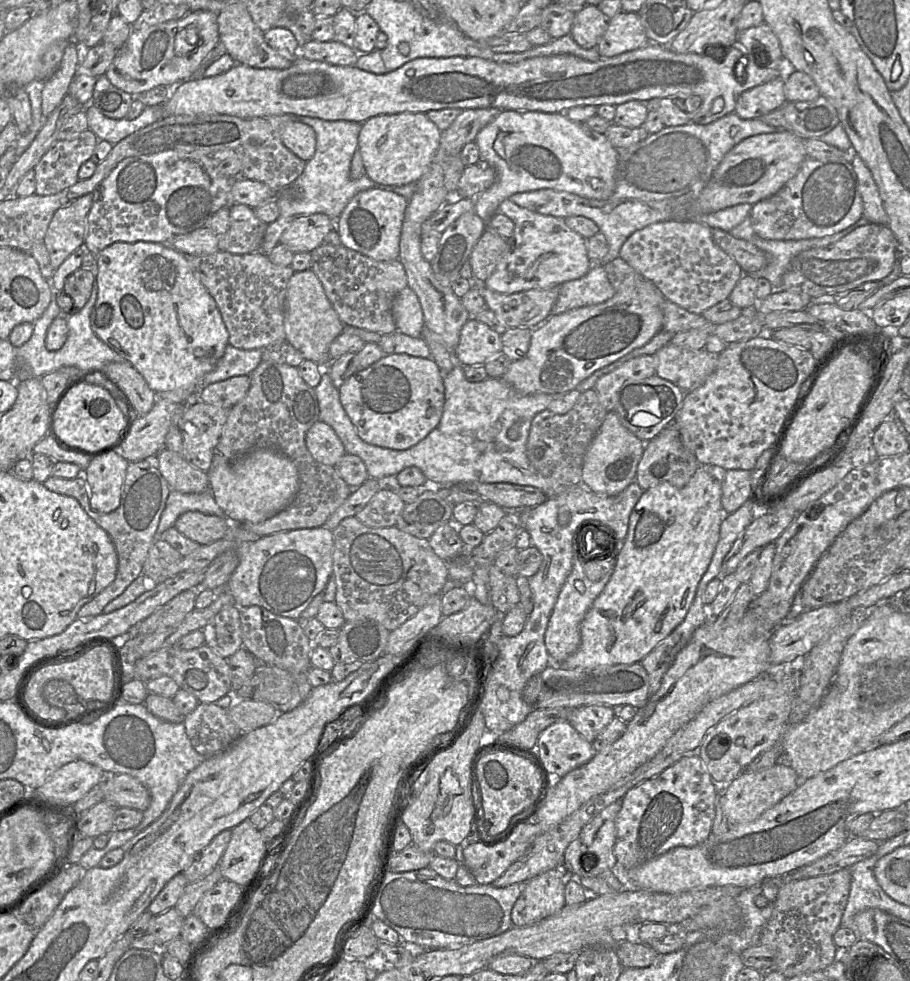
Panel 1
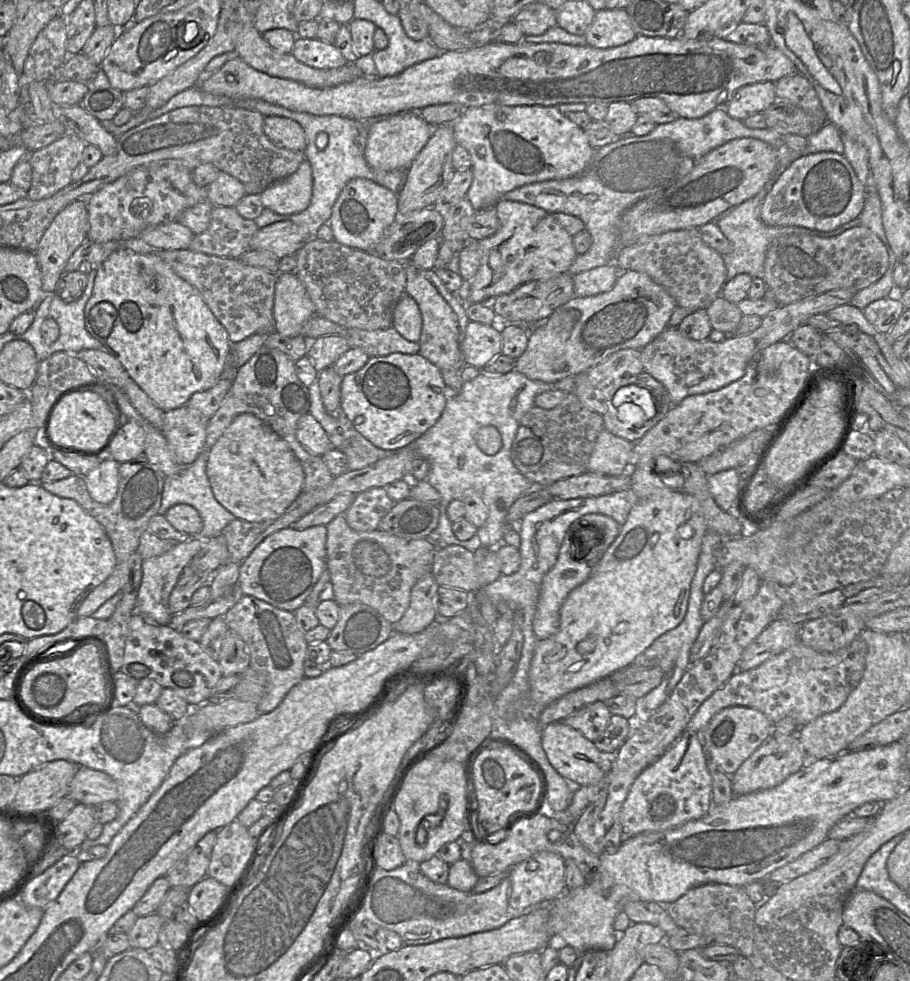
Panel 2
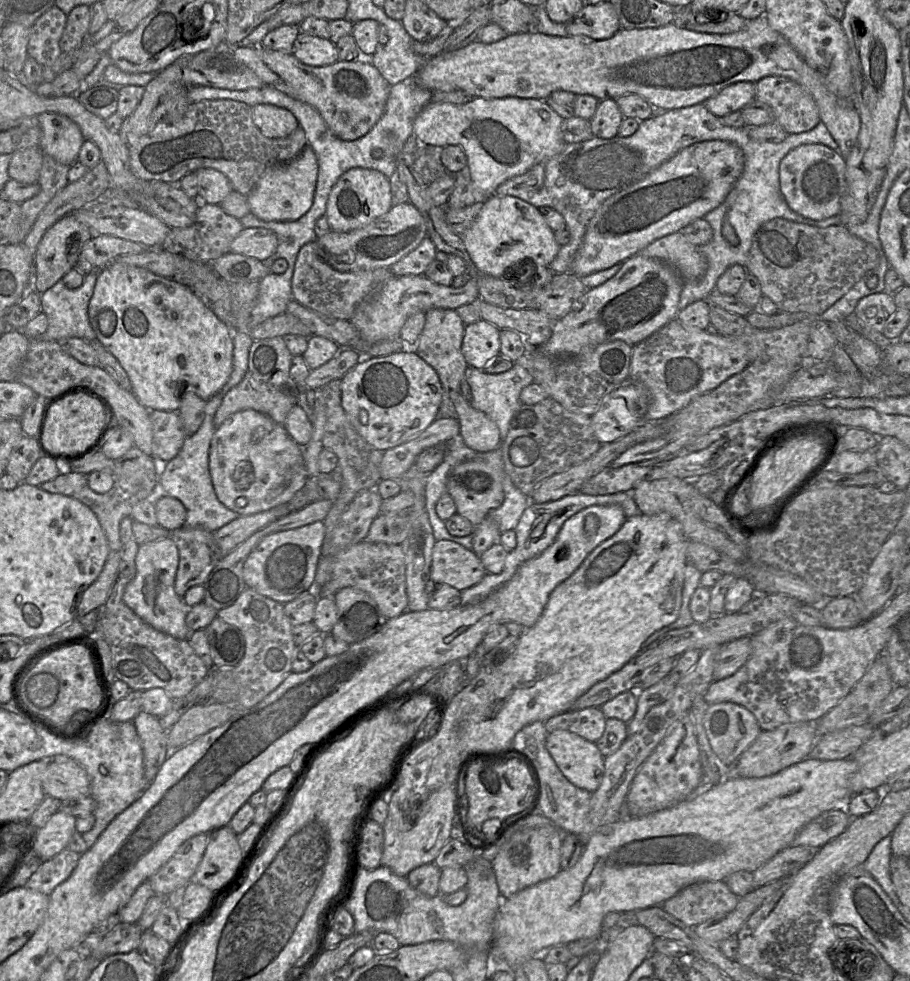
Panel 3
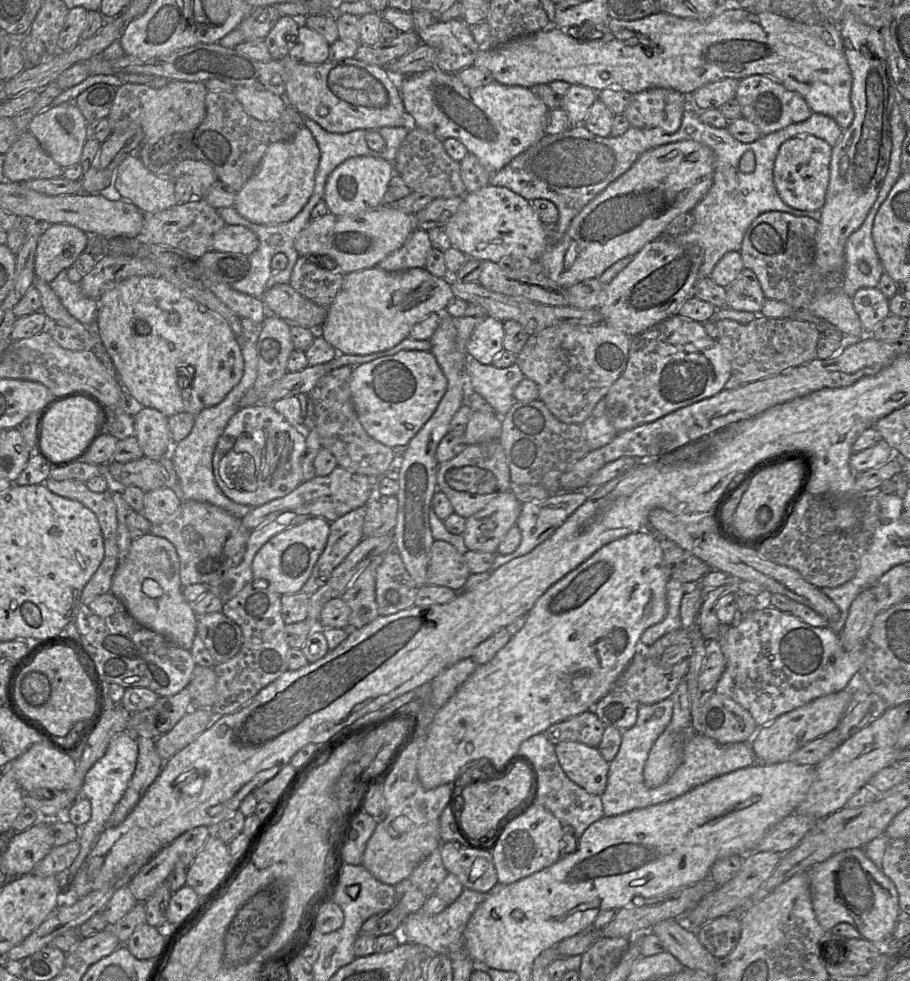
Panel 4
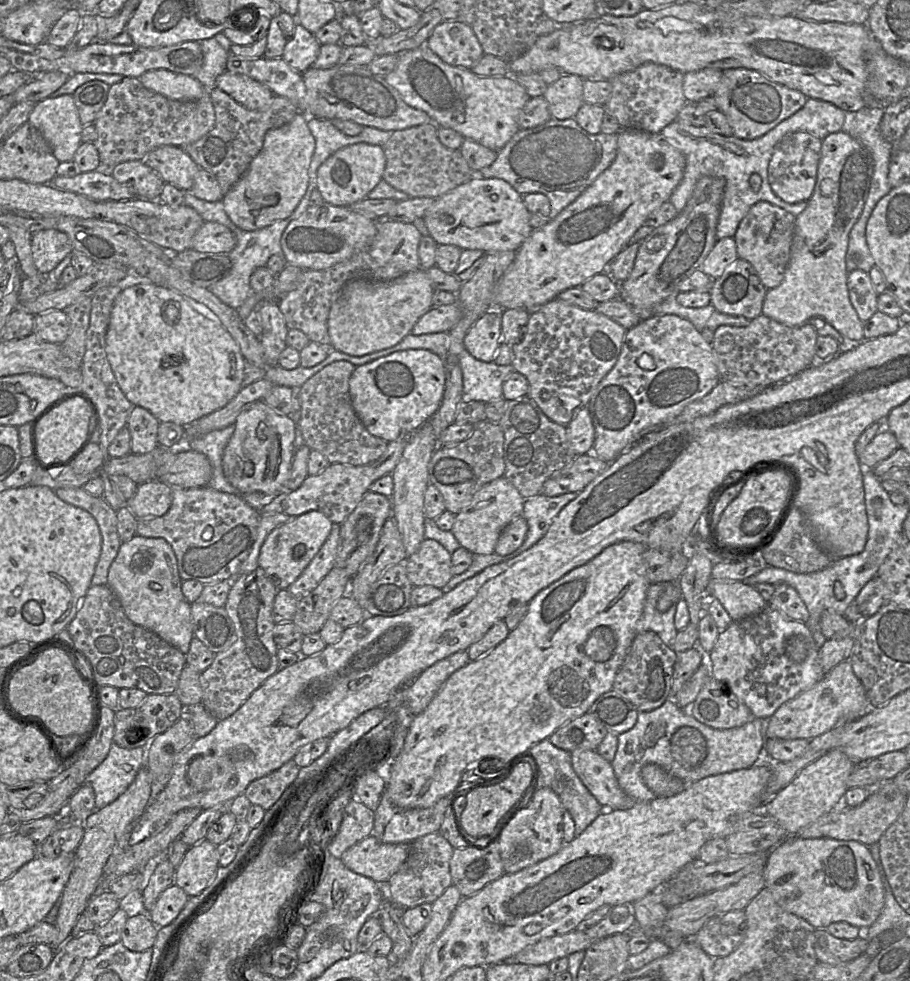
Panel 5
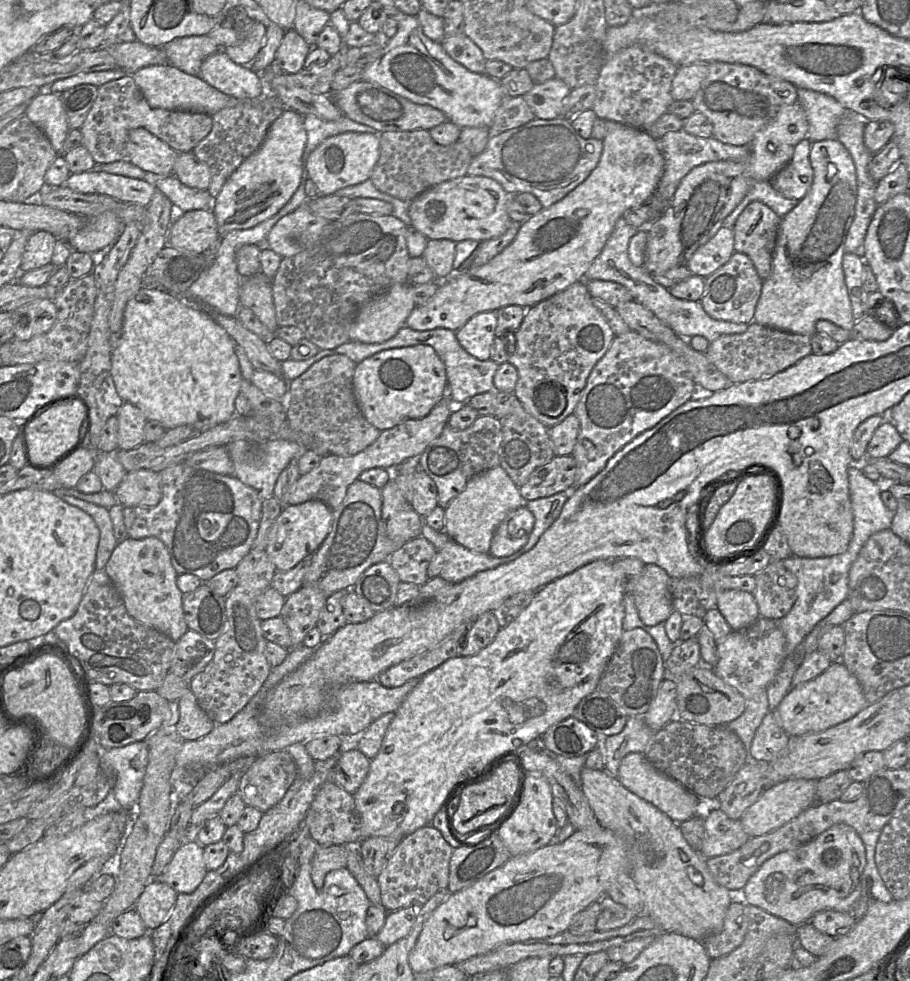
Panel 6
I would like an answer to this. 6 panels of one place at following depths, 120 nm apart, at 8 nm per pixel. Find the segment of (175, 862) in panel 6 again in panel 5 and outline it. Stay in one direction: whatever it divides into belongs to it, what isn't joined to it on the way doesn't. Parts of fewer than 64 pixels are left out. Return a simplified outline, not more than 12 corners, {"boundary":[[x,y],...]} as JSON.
{"boundary":[[204,839],[188,848],[174,883],[196,896],[219,866],[217,845]]}

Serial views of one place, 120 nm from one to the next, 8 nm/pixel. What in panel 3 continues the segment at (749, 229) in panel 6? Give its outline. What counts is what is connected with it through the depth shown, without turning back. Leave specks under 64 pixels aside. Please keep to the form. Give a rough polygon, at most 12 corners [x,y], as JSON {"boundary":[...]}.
{"boundary":[[784,218],[746,269],[779,311],[820,316],[878,264],[844,225]]}

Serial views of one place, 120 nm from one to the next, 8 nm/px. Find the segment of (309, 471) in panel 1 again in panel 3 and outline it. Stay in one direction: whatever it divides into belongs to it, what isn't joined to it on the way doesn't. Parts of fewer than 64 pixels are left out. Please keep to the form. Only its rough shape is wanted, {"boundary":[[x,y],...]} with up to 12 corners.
{"boundary":[[281,336],[254,341],[215,428],[242,410],[284,425],[303,390]]}

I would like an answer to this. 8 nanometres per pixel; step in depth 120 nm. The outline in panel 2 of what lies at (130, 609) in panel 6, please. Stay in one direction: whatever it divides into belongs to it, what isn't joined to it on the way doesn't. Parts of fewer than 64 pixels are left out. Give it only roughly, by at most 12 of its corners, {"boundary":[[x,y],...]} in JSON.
{"boundary":[[192,537],[143,560],[135,612],[168,626],[170,594],[201,547]]}

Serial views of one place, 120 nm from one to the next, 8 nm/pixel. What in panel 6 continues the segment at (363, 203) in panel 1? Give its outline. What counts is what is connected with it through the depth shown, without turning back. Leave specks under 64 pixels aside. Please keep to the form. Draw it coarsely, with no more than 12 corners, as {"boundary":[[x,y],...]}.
{"boundary":[[380,136],[324,140],[306,169],[320,196],[369,180]]}

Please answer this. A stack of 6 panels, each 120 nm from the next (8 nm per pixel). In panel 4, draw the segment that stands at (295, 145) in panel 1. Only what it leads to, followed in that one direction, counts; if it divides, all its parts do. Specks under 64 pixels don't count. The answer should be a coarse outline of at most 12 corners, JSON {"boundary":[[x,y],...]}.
{"boundary":[[244,86],[234,95],[261,122],[276,121],[288,105],[283,96]]}

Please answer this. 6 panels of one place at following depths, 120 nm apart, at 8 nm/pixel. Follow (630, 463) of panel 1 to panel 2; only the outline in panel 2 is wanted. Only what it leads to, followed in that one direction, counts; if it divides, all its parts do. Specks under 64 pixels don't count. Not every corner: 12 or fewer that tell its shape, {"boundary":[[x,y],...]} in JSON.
{"boundary":[[603,429],[587,471],[629,471],[634,443]]}

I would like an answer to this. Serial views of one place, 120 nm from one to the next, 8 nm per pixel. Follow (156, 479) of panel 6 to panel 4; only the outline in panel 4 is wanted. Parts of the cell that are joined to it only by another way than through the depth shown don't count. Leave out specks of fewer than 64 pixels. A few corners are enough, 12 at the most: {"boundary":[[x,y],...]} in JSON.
{"boundary":[[179,491],[145,492],[141,515],[151,524],[172,518],[181,505]]}

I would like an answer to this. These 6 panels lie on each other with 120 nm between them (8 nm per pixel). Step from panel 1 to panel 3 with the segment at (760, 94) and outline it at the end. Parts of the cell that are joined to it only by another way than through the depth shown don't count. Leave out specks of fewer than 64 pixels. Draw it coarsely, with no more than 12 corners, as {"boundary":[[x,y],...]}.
{"boundary":[[737,82],[704,103],[717,117],[740,111],[756,84]]}

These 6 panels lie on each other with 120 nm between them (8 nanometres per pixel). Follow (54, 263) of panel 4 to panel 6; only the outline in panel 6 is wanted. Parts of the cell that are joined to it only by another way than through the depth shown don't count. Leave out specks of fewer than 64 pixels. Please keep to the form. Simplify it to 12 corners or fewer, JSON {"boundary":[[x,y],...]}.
{"boundary":[[47,231],[30,234],[20,272],[51,263],[58,238]]}

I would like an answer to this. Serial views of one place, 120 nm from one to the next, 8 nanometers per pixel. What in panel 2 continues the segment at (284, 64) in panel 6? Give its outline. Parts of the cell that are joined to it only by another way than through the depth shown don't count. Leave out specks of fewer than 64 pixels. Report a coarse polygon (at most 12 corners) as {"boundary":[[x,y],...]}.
{"boundary":[[297,38],[291,54],[316,69],[348,63],[333,43]]}

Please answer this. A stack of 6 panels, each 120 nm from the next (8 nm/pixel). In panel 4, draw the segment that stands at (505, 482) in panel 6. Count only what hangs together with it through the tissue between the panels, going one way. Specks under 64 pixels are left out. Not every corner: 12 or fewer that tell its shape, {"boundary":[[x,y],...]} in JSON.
{"boundary":[[509,490],[466,518],[468,550],[496,554],[522,503]]}

